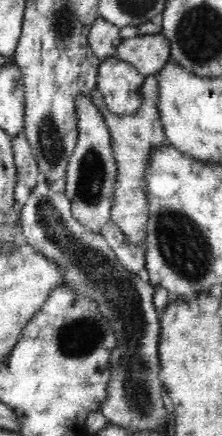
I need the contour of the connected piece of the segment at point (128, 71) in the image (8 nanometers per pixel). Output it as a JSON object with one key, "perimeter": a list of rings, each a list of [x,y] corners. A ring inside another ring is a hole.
{"perimeter":[[[114,56],[101,61],[97,89],[104,96],[110,112],[126,116],[135,114],[142,105],[144,79],[138,69]]]}

